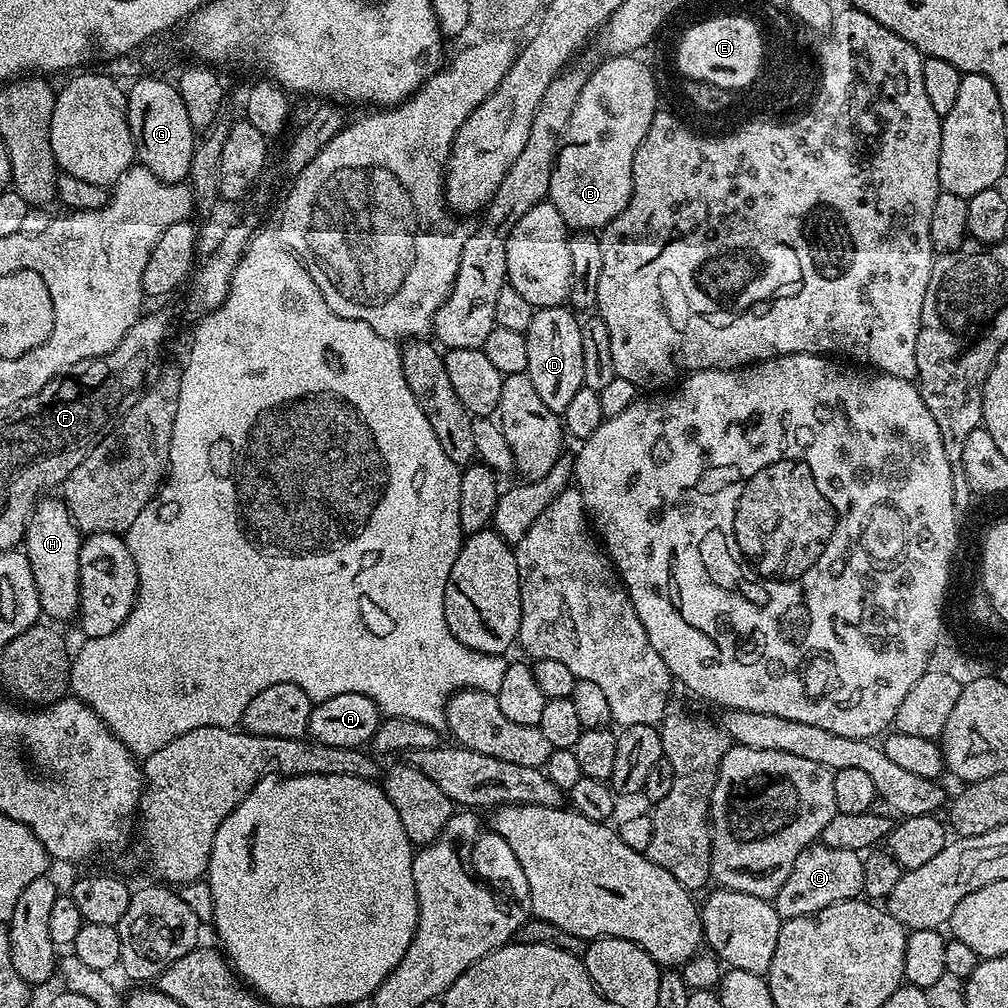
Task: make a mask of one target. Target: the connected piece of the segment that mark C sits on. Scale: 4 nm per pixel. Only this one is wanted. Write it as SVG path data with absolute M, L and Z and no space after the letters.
M813 842L798 854L794 862L794 870L790 870L790 878L782 882L782 890L778 890L774 901L777 914L784 920L799 916L814 916L818 910L826 910L826 906L834 906L834 902L857 899L864 890L864 856L854 850L826 846L823 842Z

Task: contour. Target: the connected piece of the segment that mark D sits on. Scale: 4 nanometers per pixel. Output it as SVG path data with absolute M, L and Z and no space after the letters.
M571 307L538 308L534 322L526 333L527 376L538 390L538 395L550 410L563 414L566 406L574 399L574 394L584 387L582 374L582 330L581 321L576 320L577 313Z

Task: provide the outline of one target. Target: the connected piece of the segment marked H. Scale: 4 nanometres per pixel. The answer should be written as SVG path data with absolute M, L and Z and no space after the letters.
M41 499L32 511L32 516L28 520L28 528L24 531L22 541L23 551L30 562L30 570L34 574L36 589L40 595L41 613L49 621L68 620L77 615L80 606L80 545L82 543L82 533L79 528L72 522L72 515L68 512L68 505L63 499L48 500Z

